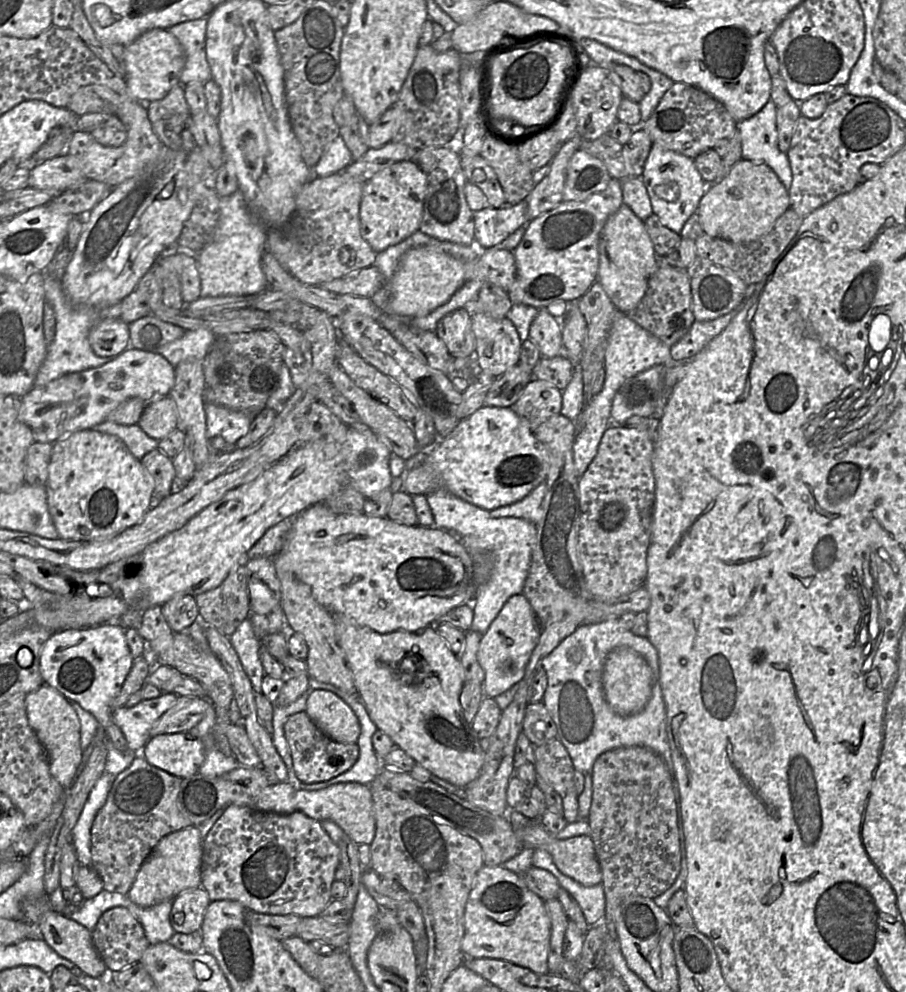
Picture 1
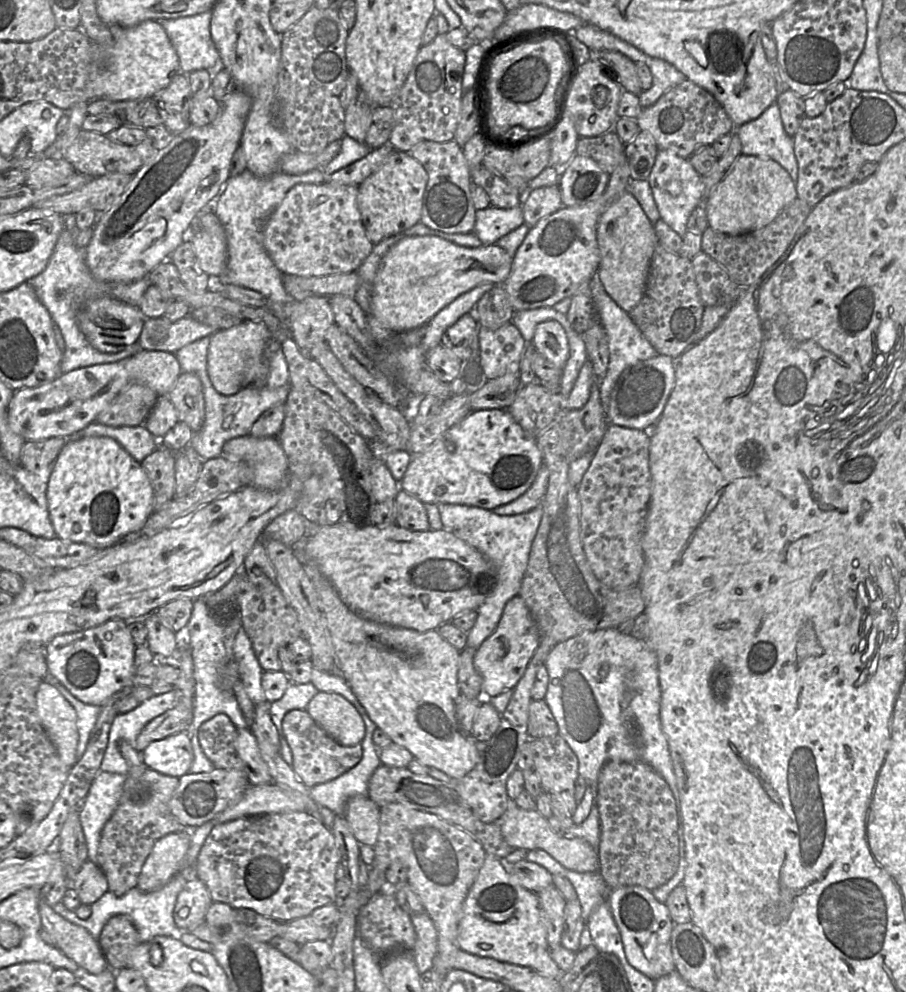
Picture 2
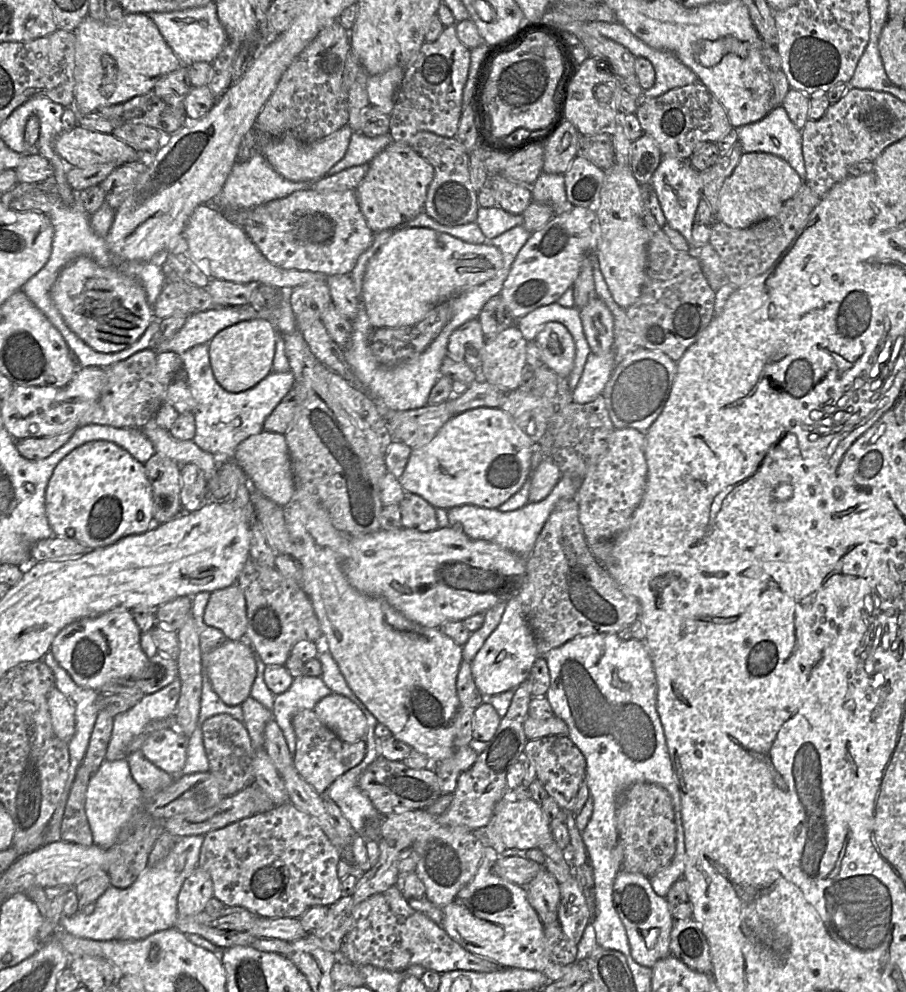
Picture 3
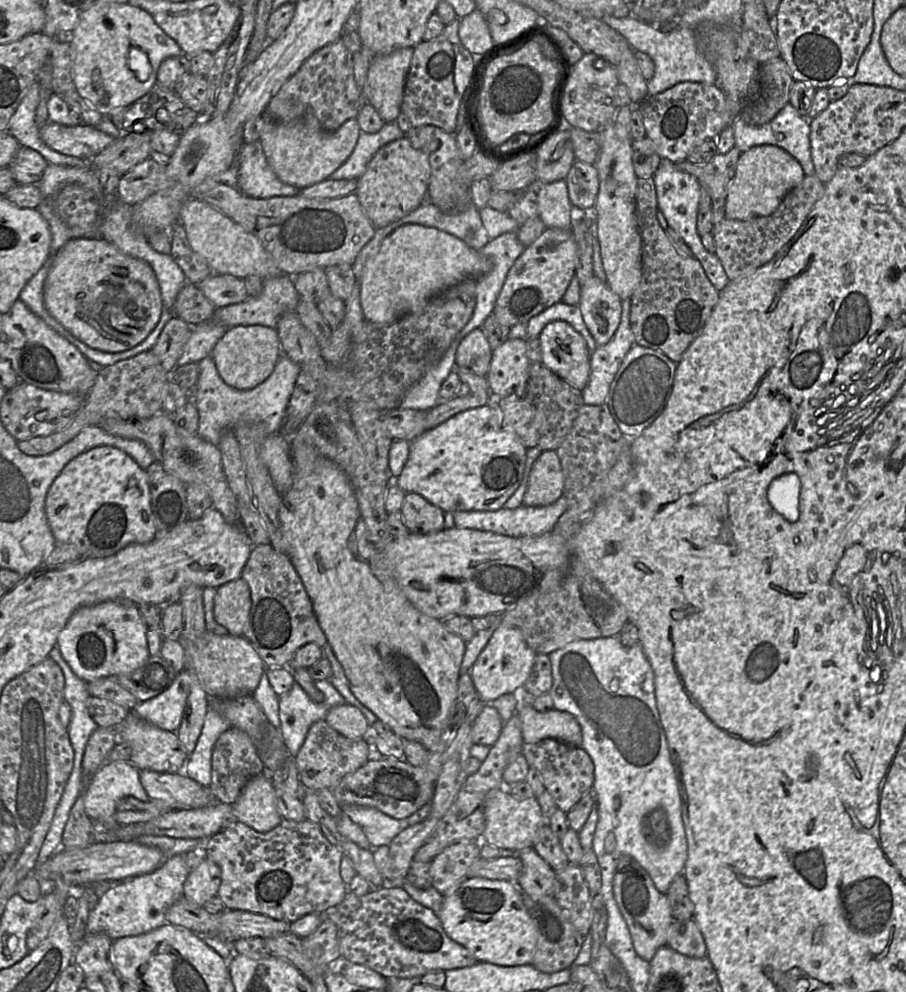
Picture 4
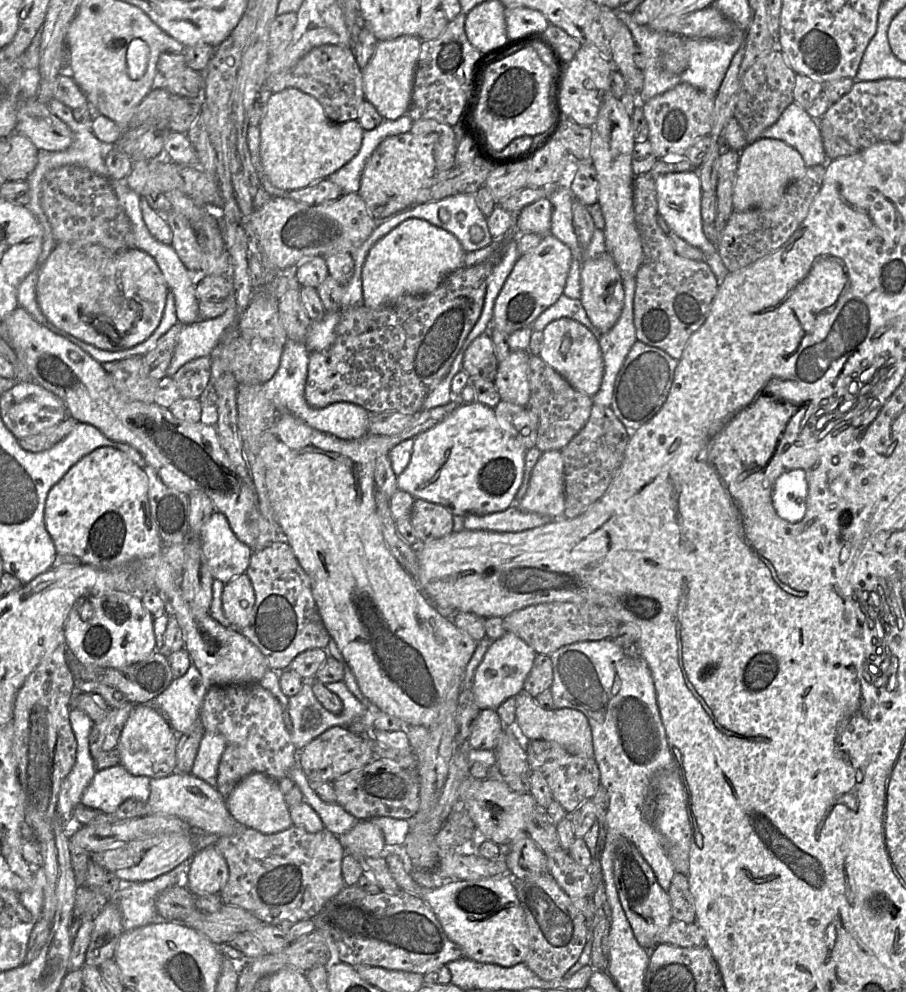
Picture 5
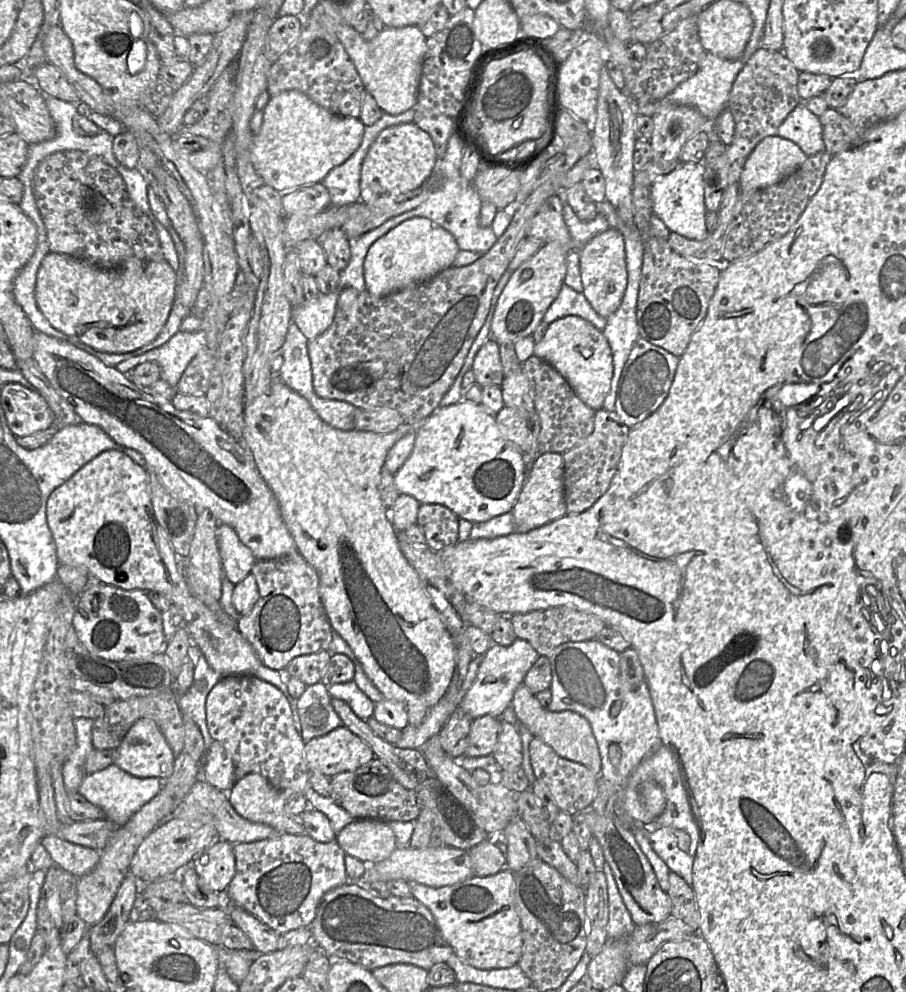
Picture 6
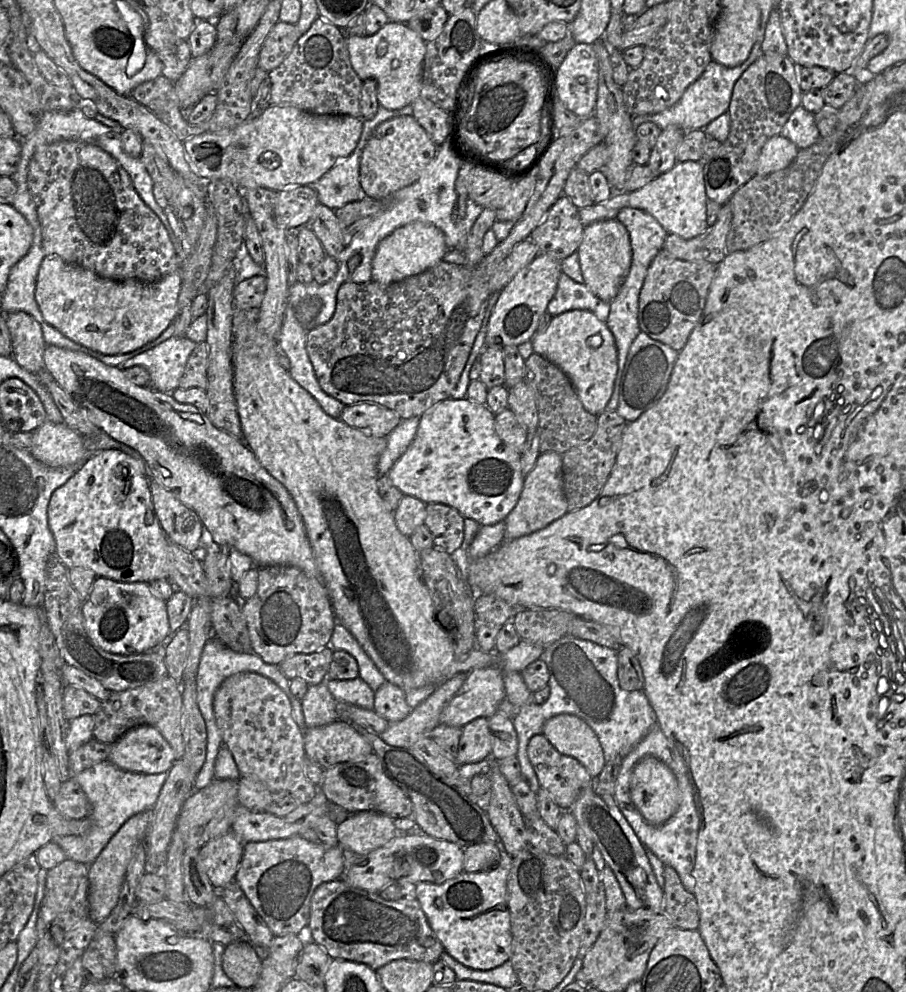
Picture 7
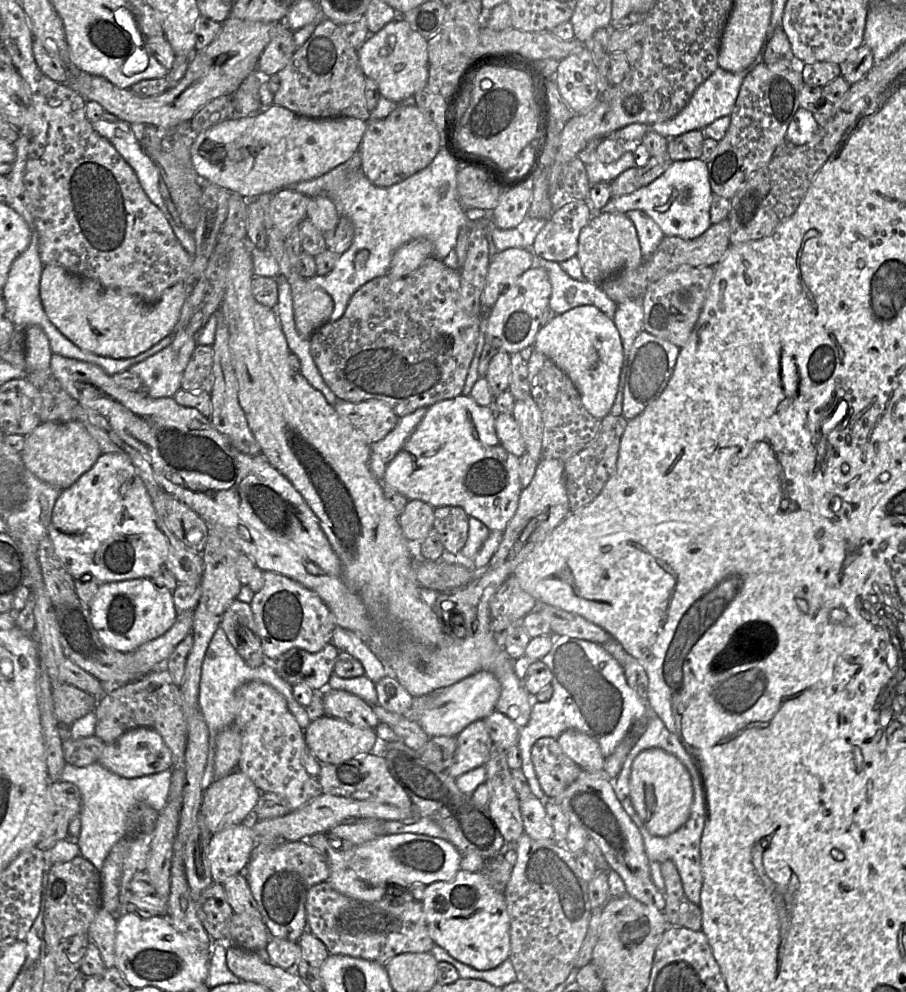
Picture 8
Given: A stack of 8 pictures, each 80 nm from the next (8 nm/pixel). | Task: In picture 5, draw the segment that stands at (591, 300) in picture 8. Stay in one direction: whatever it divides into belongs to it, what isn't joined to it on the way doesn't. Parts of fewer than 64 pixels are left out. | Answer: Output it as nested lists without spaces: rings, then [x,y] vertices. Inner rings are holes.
[[[562,294],[558,300],[542,312],[531,324],[532,330],[542,331],[550,322],[567,317],[586,326],[598,339],[602,334],[590,321],[580,299],[572,299]]]

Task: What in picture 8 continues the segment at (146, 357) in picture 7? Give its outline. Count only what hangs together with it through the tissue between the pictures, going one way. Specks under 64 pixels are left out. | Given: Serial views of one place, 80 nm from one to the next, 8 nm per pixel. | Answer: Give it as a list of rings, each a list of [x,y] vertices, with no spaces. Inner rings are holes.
[[[171,345],[129,368],[142,380],[151,398],[173,397],[181,388],[182,375]]]

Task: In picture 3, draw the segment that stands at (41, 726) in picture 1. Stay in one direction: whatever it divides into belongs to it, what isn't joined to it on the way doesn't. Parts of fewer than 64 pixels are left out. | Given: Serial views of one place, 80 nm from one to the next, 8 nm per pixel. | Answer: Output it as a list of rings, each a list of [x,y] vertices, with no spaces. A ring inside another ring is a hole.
[[[56,687],[47,696],[47,703],[55,734],[69,743],[75,732],[75,707]]]

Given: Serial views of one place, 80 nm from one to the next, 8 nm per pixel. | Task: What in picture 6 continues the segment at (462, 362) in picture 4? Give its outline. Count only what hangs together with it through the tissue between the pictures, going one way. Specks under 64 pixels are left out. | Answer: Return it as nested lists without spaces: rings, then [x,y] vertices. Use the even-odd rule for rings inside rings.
[[[488,339],[477,352],[472,368],[476,383],[481,387],[501,386],[504,372],[501,364],[499,344],[494,339]]]

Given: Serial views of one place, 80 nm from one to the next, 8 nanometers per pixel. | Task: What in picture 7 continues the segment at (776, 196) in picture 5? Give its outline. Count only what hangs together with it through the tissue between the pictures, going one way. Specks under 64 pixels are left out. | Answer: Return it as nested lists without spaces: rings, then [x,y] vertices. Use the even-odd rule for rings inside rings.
[[[781,134],[771,137],[762,147],[757,161],[757,175],[768,175],[787,167],[797,156],[799,148]]]

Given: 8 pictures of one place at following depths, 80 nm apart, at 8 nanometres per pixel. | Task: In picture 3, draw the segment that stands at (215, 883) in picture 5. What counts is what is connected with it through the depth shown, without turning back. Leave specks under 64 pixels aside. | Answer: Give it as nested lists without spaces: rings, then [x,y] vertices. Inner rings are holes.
[[[196,868],[184,881],[178,898],[178,915],[190,916],[205,910],[213,896],[213,882],[211,876],[202,868]]]

